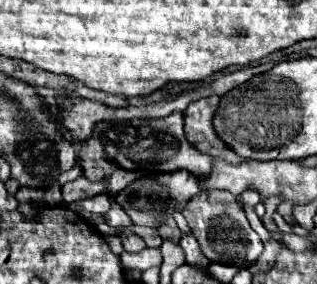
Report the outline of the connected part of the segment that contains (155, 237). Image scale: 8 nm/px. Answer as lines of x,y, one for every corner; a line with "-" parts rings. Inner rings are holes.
133,225
133,227
129,227
129,231
133,231
133,233
137,233
139,237
143,237
143,241
147,243
147,247
159,247
159,245
161,245
161,237
159,237
157,229

